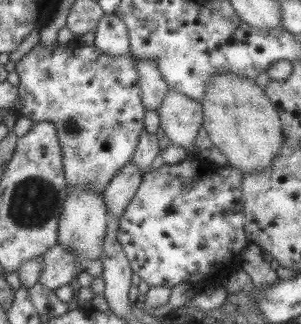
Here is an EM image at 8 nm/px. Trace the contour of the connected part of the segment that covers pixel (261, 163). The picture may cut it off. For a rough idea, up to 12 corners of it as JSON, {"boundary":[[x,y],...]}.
{"boundary":[[214,74],[202,127],[227,166],[272,163],[283,142],[254,80]]}

